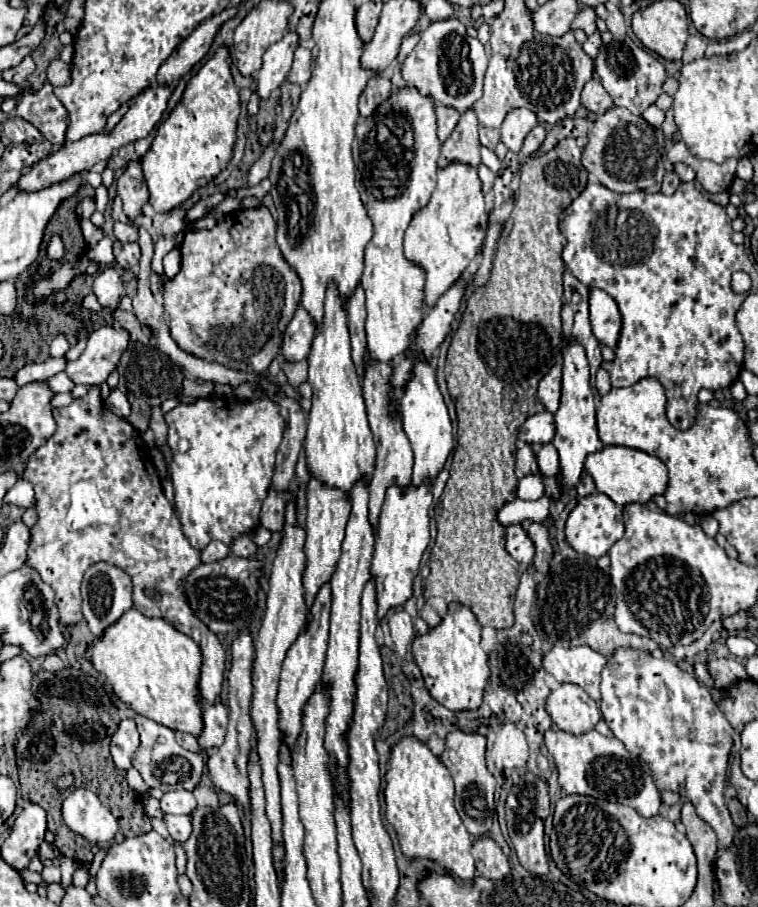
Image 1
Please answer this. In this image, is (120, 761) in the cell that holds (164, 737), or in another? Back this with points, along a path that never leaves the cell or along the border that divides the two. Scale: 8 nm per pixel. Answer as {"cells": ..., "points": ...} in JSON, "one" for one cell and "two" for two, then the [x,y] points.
{"cells":"two","points":[[132,766],[131,761],[133,753],[137,750],[137,747],[140,745],[140,735],[138,732],[138,727],[136,726],[136,721],[134,719]]}

